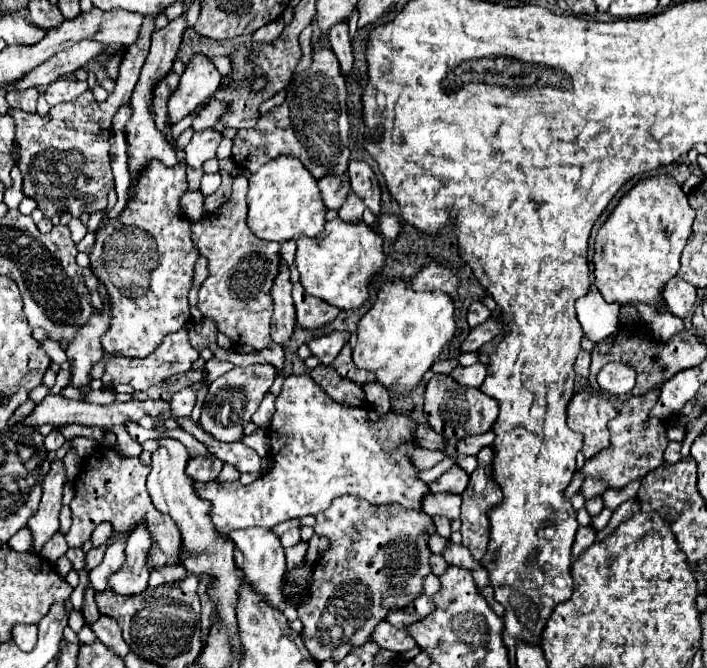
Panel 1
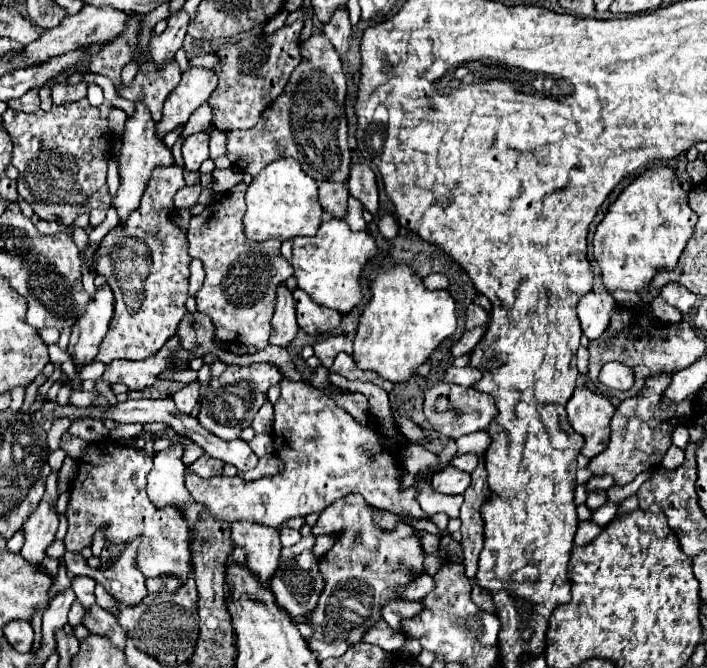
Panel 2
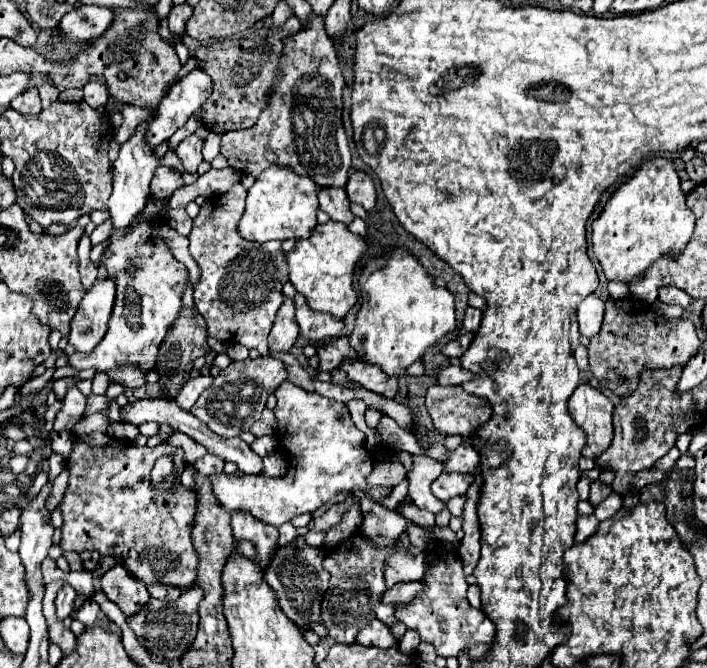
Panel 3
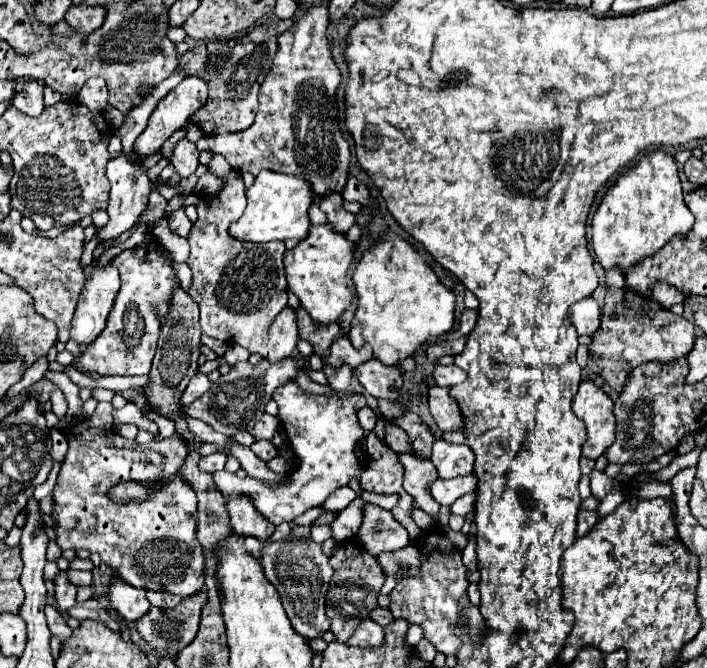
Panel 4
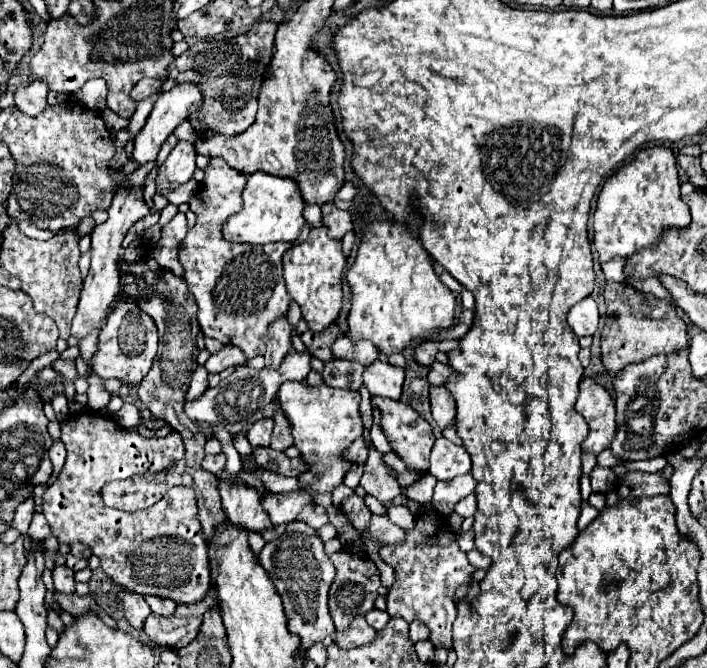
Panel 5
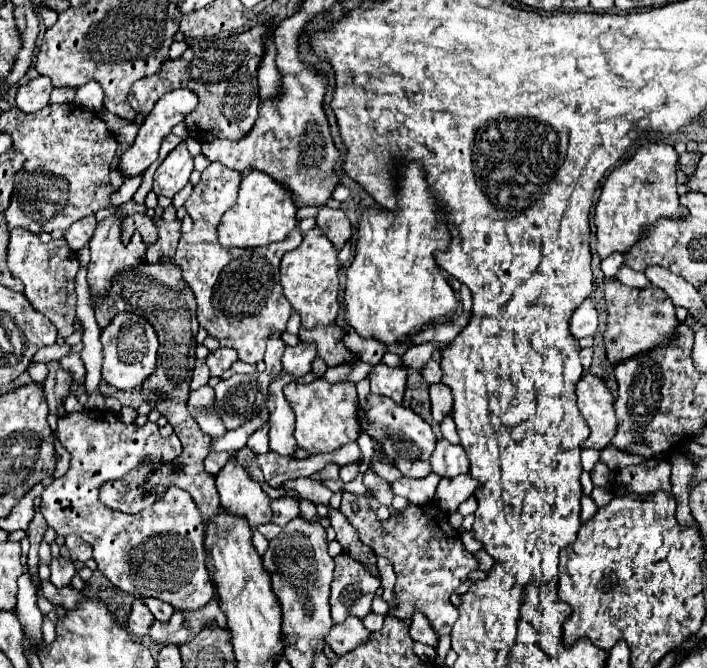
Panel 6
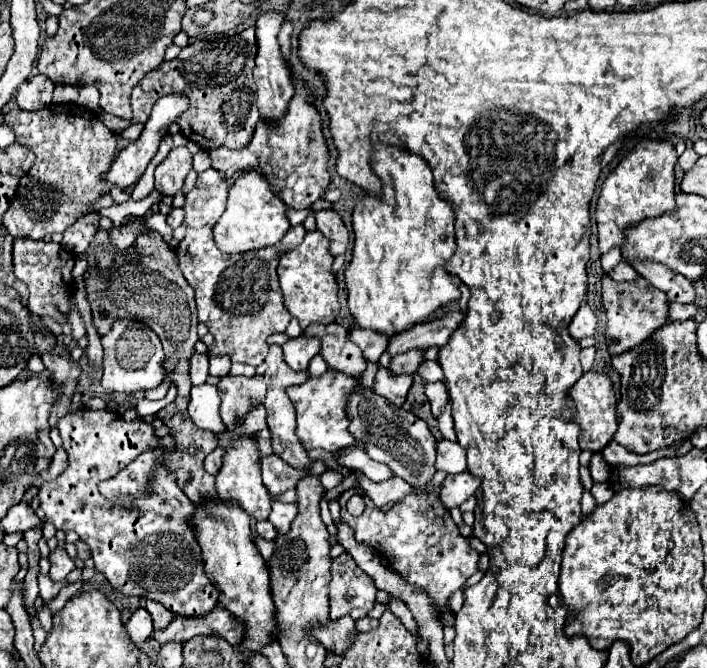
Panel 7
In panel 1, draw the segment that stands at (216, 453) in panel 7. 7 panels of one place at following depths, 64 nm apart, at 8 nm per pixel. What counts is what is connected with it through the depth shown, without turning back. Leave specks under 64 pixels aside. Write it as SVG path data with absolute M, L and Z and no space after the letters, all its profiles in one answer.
M196 456L192 460L188 460L186 466L186 474L192 480L200 480L200 482L208 482L208 480L216 480L218 474L222 472L224 462L214 458L214 456Z

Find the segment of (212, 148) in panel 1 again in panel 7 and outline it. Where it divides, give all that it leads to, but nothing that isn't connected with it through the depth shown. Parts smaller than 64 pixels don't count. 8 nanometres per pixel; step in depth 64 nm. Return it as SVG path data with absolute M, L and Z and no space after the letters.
M172 148L162 164L156 168L156 188L164 196L174 196L180 192L184 178L192 170L192 154L188 148Z

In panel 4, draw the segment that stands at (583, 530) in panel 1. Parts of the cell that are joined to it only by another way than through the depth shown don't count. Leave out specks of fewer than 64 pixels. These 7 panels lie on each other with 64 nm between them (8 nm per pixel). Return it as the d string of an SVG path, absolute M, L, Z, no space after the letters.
M580 510L580 512L578 512L578 534L576 534L576 536L580 538L580 536L588 534L596 522L598 522L596 512L590 512L590 510Z

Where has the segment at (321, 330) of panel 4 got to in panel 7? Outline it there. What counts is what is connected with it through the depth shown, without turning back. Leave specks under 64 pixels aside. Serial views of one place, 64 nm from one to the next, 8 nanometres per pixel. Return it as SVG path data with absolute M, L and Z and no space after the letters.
M334 322L330 336L324 336L320 340L322 340L320 354L330 368L336 368L338 372L344 372L348 376L356 376L358 380L362 378L366 370L366 360L360 348L356 348L356 344L350 344L348 330Z

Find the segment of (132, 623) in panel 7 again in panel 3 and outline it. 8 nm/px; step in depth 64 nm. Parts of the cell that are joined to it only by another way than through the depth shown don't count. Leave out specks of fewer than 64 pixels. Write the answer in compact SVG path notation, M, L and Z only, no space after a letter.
M120 564L100 576L100 586L106 598L114 602L126 616L140 612L140 608L144 608L144 604L150 600L146 586L128 576L128 570L124 570Z

